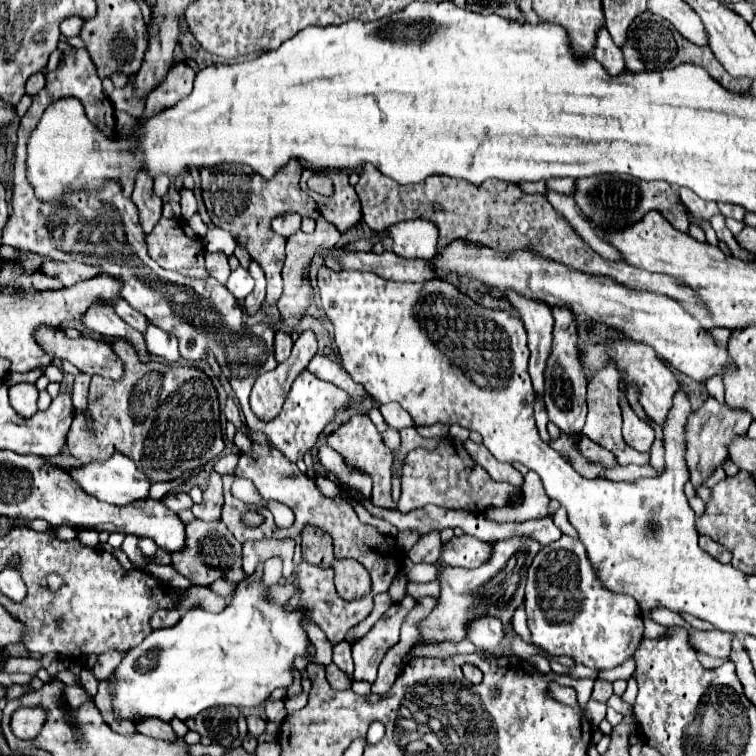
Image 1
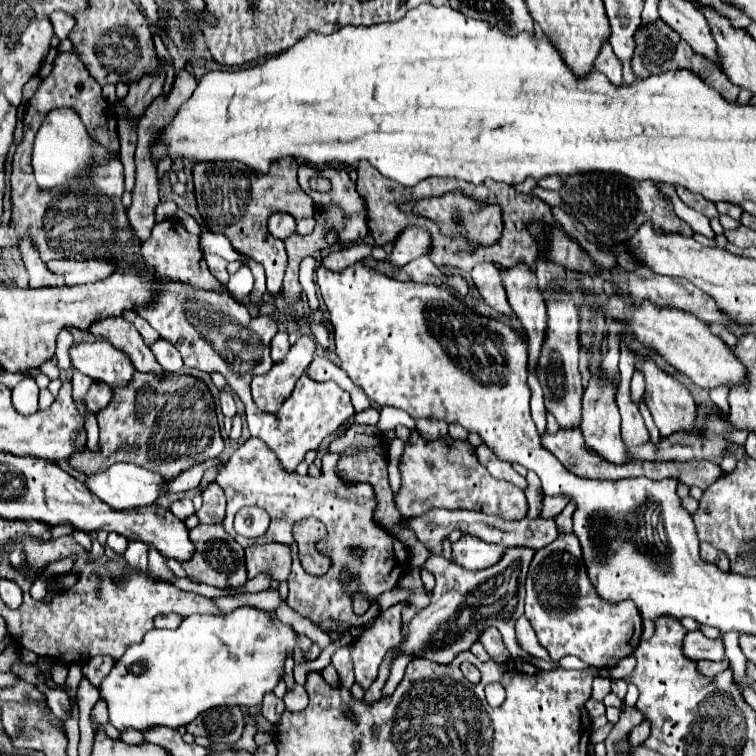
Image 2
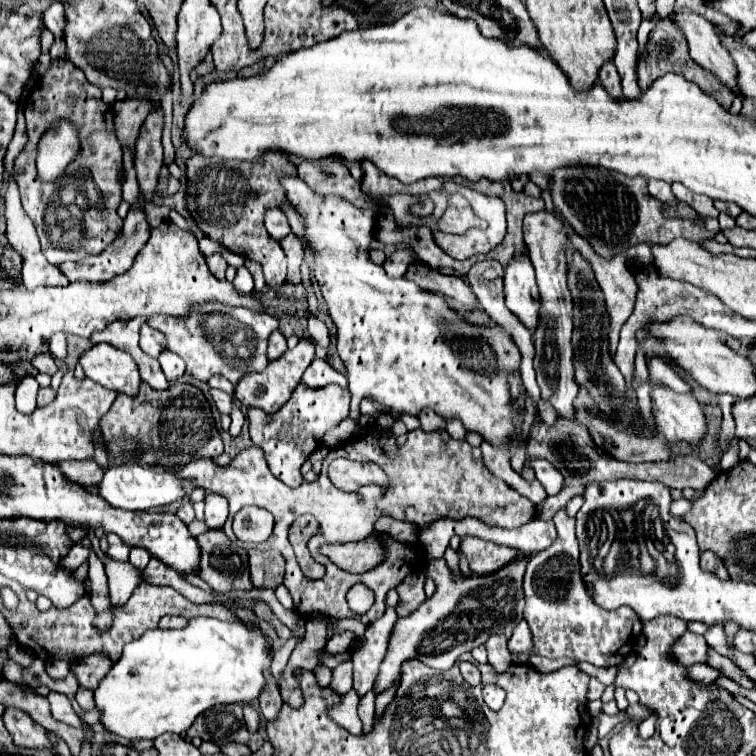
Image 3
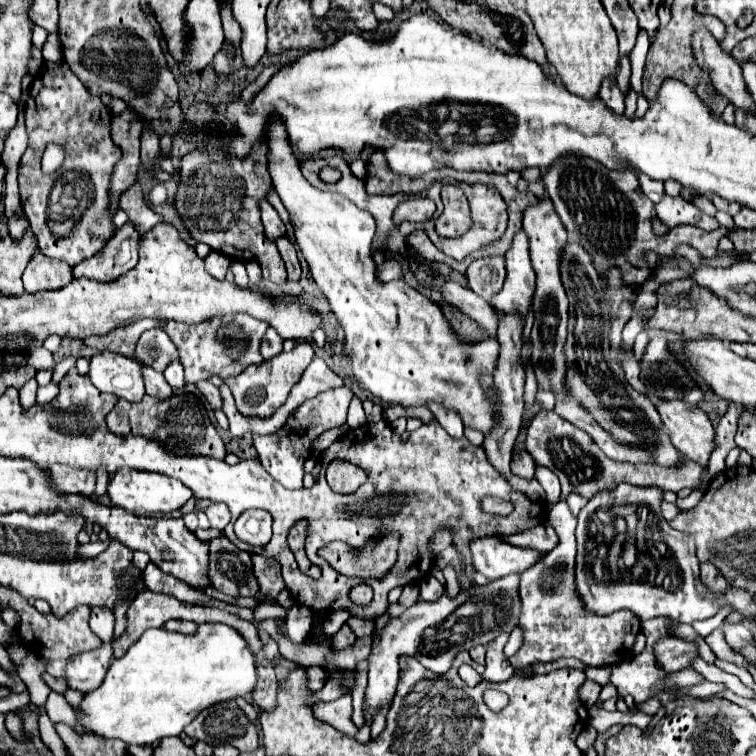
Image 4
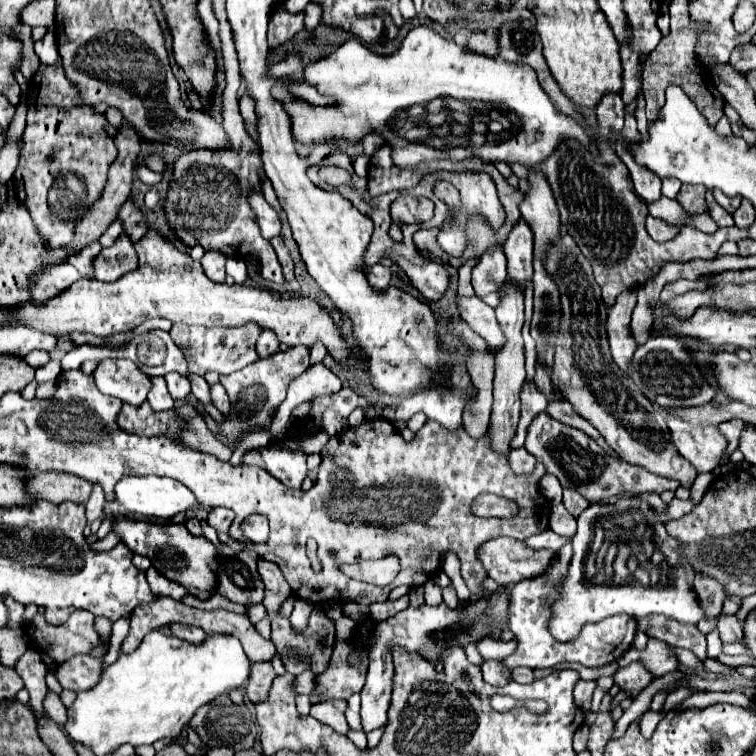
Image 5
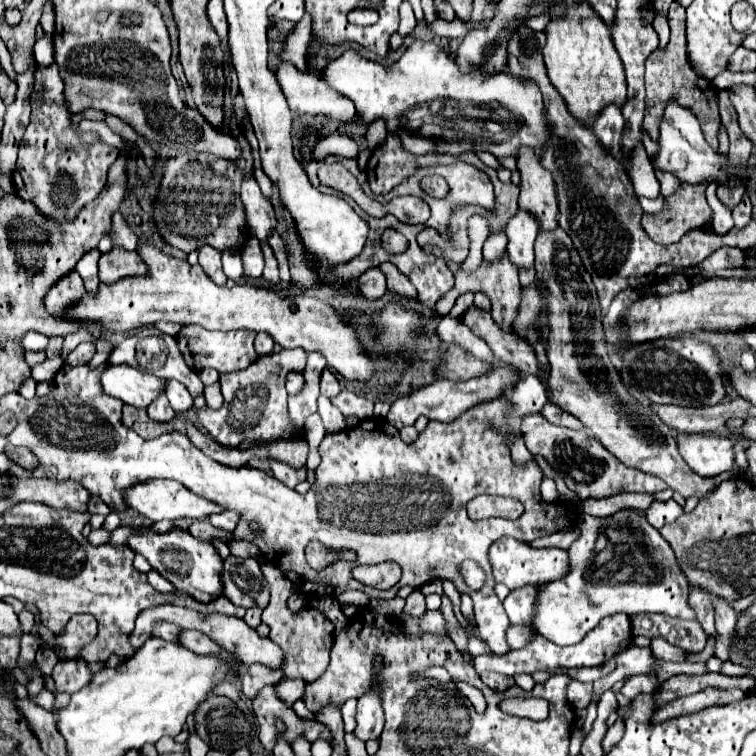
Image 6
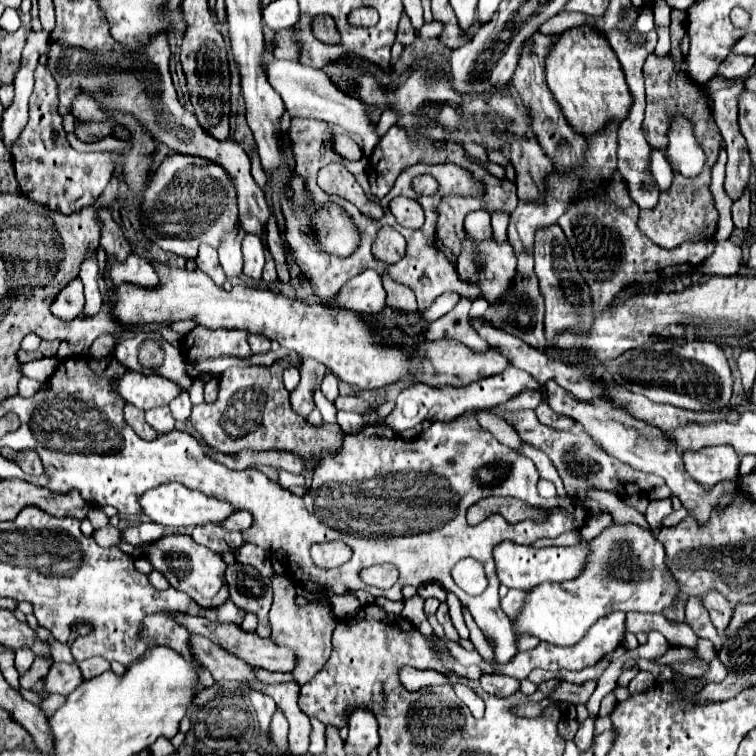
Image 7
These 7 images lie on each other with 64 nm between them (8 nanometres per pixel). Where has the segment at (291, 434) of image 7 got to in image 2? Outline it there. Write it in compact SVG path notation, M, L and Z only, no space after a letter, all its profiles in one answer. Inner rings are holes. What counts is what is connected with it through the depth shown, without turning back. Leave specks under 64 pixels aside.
M300 336L286 358L272 366L270 372L252 378L252 400L264 412L278 412L284 400L292 394L296 380L306 372L316 352L316 342L310 336Z

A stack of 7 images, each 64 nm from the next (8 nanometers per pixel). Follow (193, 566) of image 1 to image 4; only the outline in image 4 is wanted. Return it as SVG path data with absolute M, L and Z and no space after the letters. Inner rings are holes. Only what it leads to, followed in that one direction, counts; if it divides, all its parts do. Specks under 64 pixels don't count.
M226 536L212 538L208 546L208 580L218 592L226 596L254 596L260 590L248 552L238 550Z

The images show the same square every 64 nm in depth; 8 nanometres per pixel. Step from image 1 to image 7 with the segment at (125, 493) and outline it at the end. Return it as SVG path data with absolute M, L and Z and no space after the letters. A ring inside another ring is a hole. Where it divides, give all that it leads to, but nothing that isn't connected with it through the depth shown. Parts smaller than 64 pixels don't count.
M176 482L160 484L160 488L150 488L150 492L144 492L144 496L140 496L140 508L152 522L160 522L166 526L196 526L208 522L216 524L234 512L228 502L210 498L198 490L188 490Z

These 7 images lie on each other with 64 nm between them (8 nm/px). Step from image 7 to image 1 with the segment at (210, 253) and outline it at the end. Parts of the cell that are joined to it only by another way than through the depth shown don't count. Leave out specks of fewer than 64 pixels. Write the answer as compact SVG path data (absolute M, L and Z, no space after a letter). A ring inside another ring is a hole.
M205 252L205 266L210 276L214 276L220 284L226 284L230 276L230 264L228 256L222 252Z

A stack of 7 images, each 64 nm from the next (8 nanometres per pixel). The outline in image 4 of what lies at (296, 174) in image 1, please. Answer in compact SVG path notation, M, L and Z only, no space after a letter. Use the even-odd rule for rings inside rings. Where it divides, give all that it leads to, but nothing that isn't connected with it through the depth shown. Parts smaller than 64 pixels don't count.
M256 144L246 158L228 158L216 148L198 148L182 158L176 208L184 216L194 242L204 242L236 260L258 260L264 280L278 284L286 280L286 266L276 242L264 236L260 224L260 200L272 188L266 144Z

